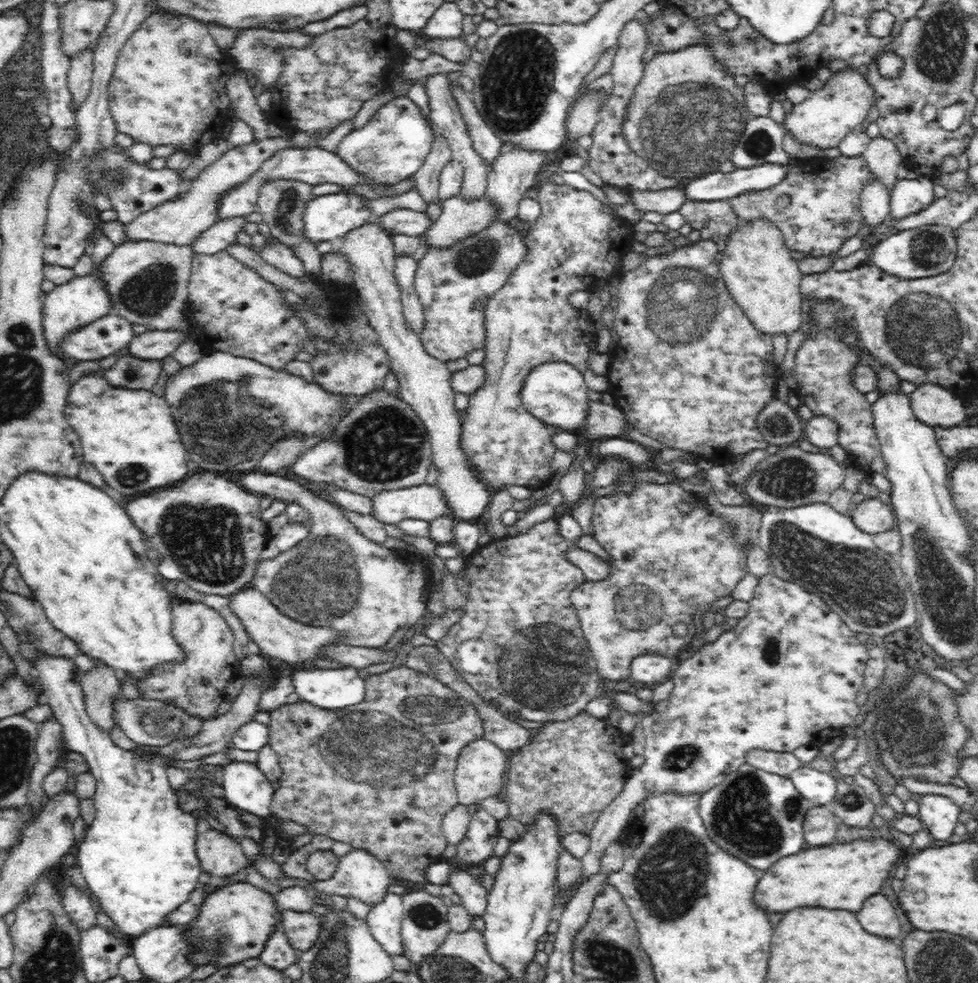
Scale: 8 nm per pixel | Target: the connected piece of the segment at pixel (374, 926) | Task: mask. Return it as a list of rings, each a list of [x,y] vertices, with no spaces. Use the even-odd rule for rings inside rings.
[[[388,892],[367,914],[368,929],[388,955],[405,955],[405,946],[401,935],[401,924],[405,912],[400,894]]]

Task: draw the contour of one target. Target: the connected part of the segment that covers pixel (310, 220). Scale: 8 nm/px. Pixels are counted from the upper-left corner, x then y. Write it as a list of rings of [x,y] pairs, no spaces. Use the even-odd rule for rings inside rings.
[[[344,192],[314,196],[305,204],[303,210],[303,232],[308,240],[318,245],[319,242],[332,241],[344,237],[348,231],[374,221],[374,215],[368,206],[368,200],[354,193]]]

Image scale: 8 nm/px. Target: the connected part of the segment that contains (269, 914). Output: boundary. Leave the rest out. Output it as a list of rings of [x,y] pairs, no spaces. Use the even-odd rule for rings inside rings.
[[[236,881],[212,891],[201,904],[199,916],[192,922],[191,942],[196,946],[191,960],[197,964],[219,964],[221,967],[232,967],[248,959],[258,959],[266,946],[270,935],[281,926],[281,911],[276,908],[276,899],[272,894],[246,882]]]

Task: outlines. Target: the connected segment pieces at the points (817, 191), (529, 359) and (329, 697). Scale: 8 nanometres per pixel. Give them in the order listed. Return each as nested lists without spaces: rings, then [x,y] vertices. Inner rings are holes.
[[[841,154],[834,159],[829,159],[829,163],[830,170],[808,170],[808,172],[804,172],[804,168],[800,166],[791,165],[787,170],[787,175],[780,182],[776,182],[773,187],[740,193],[732,197],[729,203],[739,216],[740,223],[748,223],[754,219],[768,220],[782,231],[788,248],[812,257],[828,257],[833,255],[846,240],[860,236],[863,222],[860,193],[868,183],[878,179],[868,168],[862,155],[847,157]]]
[[[544,168],[538,172],[536,190],[540,214],[530,223],[526,233],[525,245],[528,245],[528,256],[512,272],[507,283],[492,294],[484,310],[486,338],[482,349],[485,357],[480,364],[485,371],[484,385],[468,394],[468,407],[460,412],[463,421],[463,424],[460,424],[460,448],[463,448],[464,457],[470,468],[476,471],[476,475],[480,476],[480,480],[483,480],[484,485],[492,492],[496,489],[502,490],[506,485],[527,489],[530,489],[530,486],[538,486],[550,474],[552,458],[559,455],[546,424],[525,410],[521,404],[521,388],[536,365],[566,362],[583,375],[589,391],[607,393],[607,377],[594,373],[589,367],[597,330],[589,320],[587,312],[573,307],[568,297],[573,292],[586,291],[588,286],[596,282],[596,276],[601,277],[604,282],[617,275],[621,264],[620,256],[626,254],[635,239],[634,227],[614,215],[610,207],[604,205],[591,192],[576,190],[566,184],[556,185],[548,178]],[[612,250],[618,251],[618,258],[612,258],[610,264],[608,256]]]
[[[354,667],[305,668],[292,677],[293,690],[301,700],[326,711],[360,704],[365,697],[365,679],[358,676]]]

